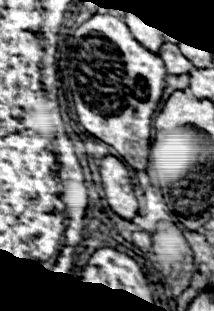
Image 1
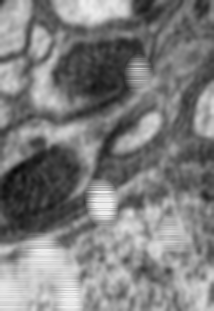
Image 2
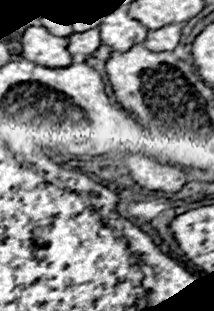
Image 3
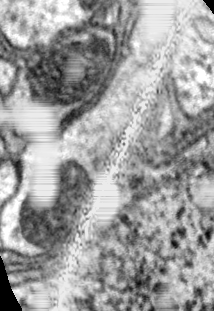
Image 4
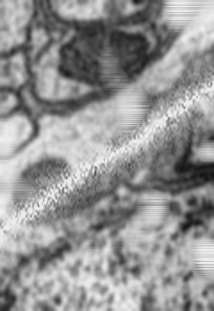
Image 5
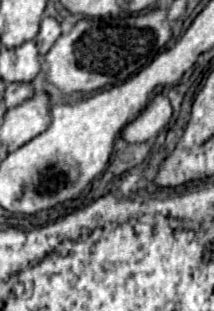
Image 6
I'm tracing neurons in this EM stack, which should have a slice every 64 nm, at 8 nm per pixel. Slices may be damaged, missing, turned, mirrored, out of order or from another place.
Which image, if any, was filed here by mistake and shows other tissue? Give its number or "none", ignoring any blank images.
none

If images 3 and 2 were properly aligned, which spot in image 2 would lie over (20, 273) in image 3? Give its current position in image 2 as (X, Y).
(159, 297)

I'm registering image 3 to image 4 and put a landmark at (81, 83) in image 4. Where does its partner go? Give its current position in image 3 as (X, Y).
(173, 117)

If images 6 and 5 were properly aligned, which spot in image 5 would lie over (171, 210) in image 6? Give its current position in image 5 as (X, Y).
(180, 204)

